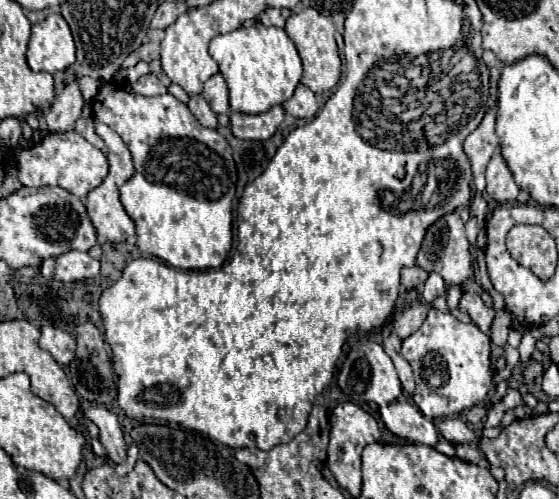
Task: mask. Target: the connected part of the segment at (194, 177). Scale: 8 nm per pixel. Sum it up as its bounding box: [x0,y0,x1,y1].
[92,80,236,270]

